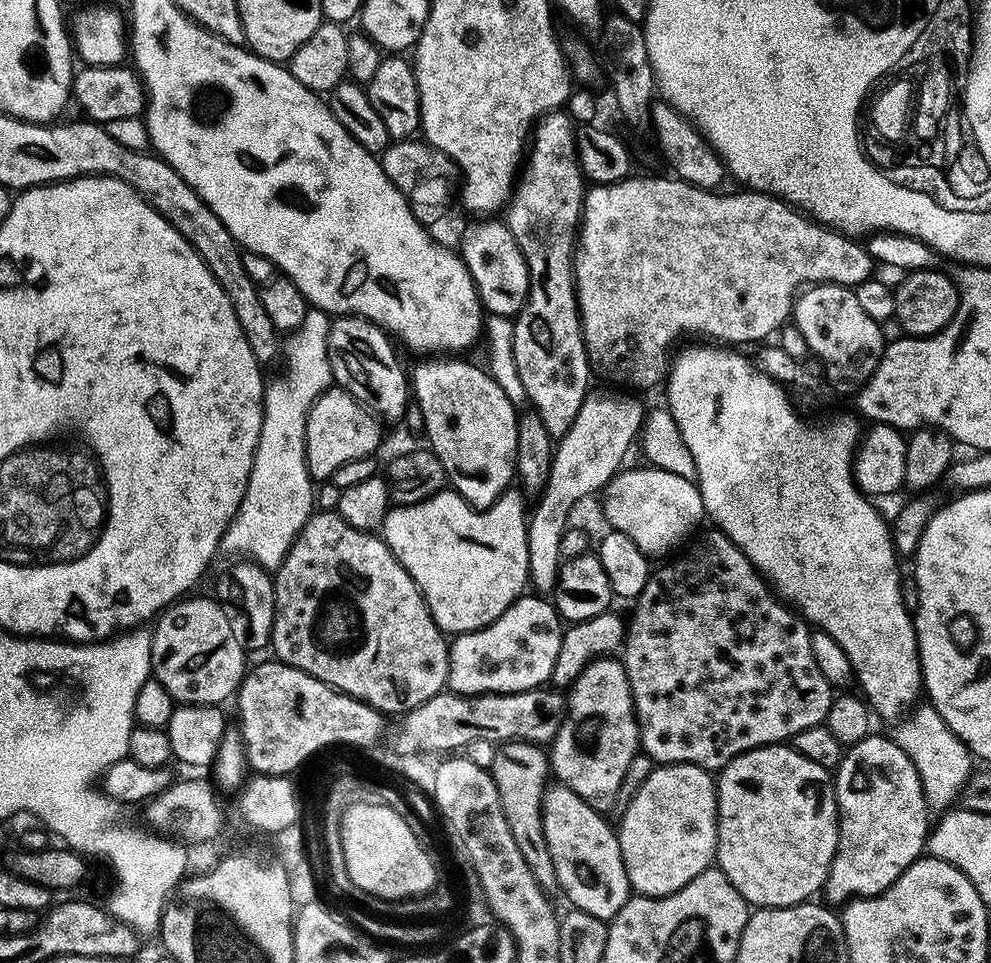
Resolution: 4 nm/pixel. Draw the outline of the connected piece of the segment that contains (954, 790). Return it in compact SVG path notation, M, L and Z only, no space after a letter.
M931 705L915 709L902 723L895 728L892 739L903 752L914 762L922 782L923 794L929 811L943 814L949 811L960 799L965 785L973 775L974 757L968 747L945 724L945 720Z

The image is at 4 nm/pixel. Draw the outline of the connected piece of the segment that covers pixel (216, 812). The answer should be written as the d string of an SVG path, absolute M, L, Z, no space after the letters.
M184 780L173 783L161 796L154 796L143 809L147 827L155 835L174 840L181 845L208 844L224 832L224 808L220 805L221 793L207 780Z

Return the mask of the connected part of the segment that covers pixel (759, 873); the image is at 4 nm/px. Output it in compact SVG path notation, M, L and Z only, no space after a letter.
M787 743L772 744L768 748L759 748L753 752L747 752L730 762L727 768L718 776L718 795L720 797L720 825L718 826L718 846L716 847L716 860L719 871L726 874L726 878L742 894L742 898L749 905L761 908L794 908L797 904L807 904L813 898L821 895L824 883L828 881L828 875L832 869L832 863L838 850L840 841L840 808L836 805L836 789L834 776L831 771L818 762L810 762L798 750Z

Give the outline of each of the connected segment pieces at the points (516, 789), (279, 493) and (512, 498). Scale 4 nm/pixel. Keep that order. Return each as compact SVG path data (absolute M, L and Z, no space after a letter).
M502 744L497 747L494 754L494 764L490 769L492 780L498 786L498 798L502 798L502 810L506 814L506 826L510 826L510 834L514 834L514 842L522 858L526 858L526 866L530 866L530 874L534 874L534 882L549 898L555 897L560 892L558 870L554 870L554 858L548 849L546 832L544 830L544 794L550 781L550 756L543 747L535 744Z
M309 311L306 322L287 337L282 348L284 377L273 384L271 381L264 394L262 434L248 493L224 535L225 553L228 551L234 558L252 561L267 570L279 570L284 565L292 543L314 514L314 481L308 472L306 426L313 404L334 384L328 357L332 321L333 317L326 312Z
M445 490L421 504L411 504L405 508L393 507L389 511L388 517L385 518L382 527L382 539L387 544L389 550L395 554L396 560L410 574L410 578L414 578L418 590L424 595L424 601L428 604L428 609L432 612L434 622L440 627L441 632L458 637L465 636L468 632L477 632L483 628L488 628L494 622L498 622L498 618L502 618L502 614L506 614L506 610L510 610L510 606L514 606L517 600L525 595L526 589L530 584L529 572L531 570L530 550L528 549L530 512L528 508L527 510L524 509L525 497L519 491L517 492L516 490L509 490L505 492L504 497L493 508L477 510L468 505L454 490Z

